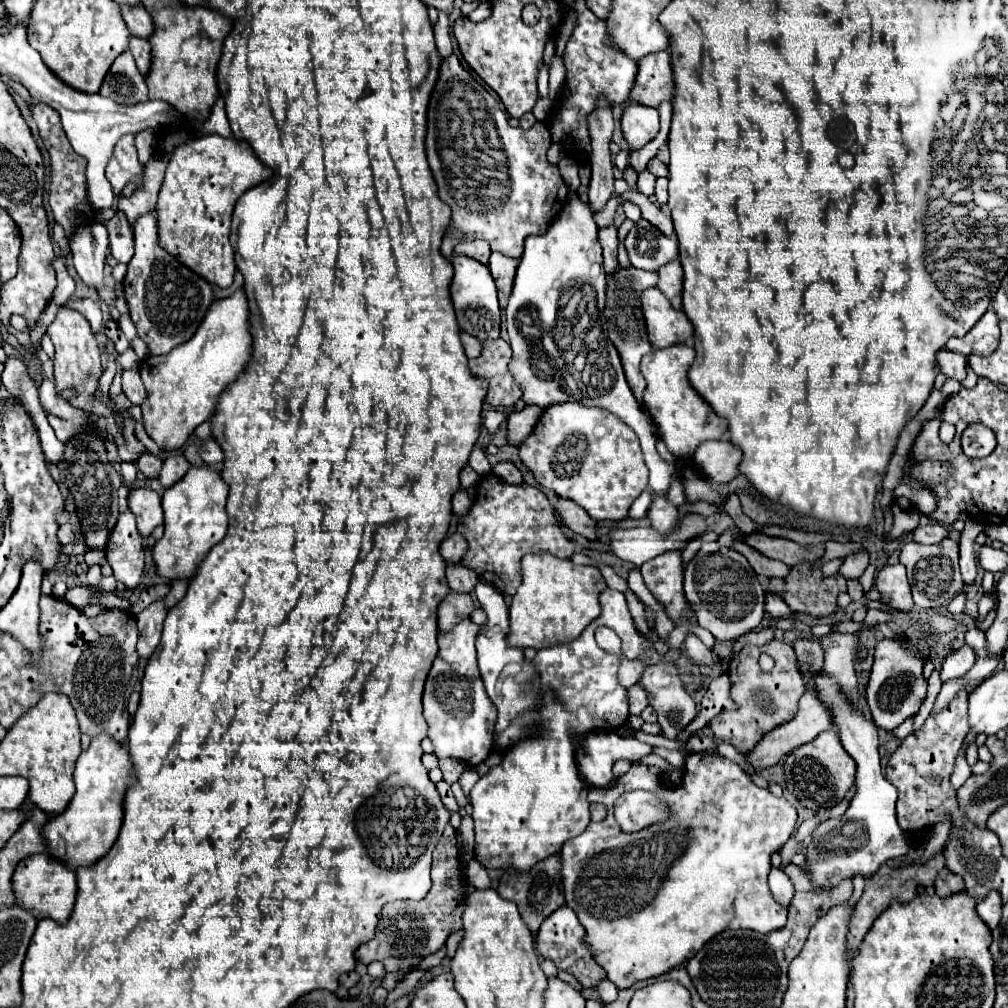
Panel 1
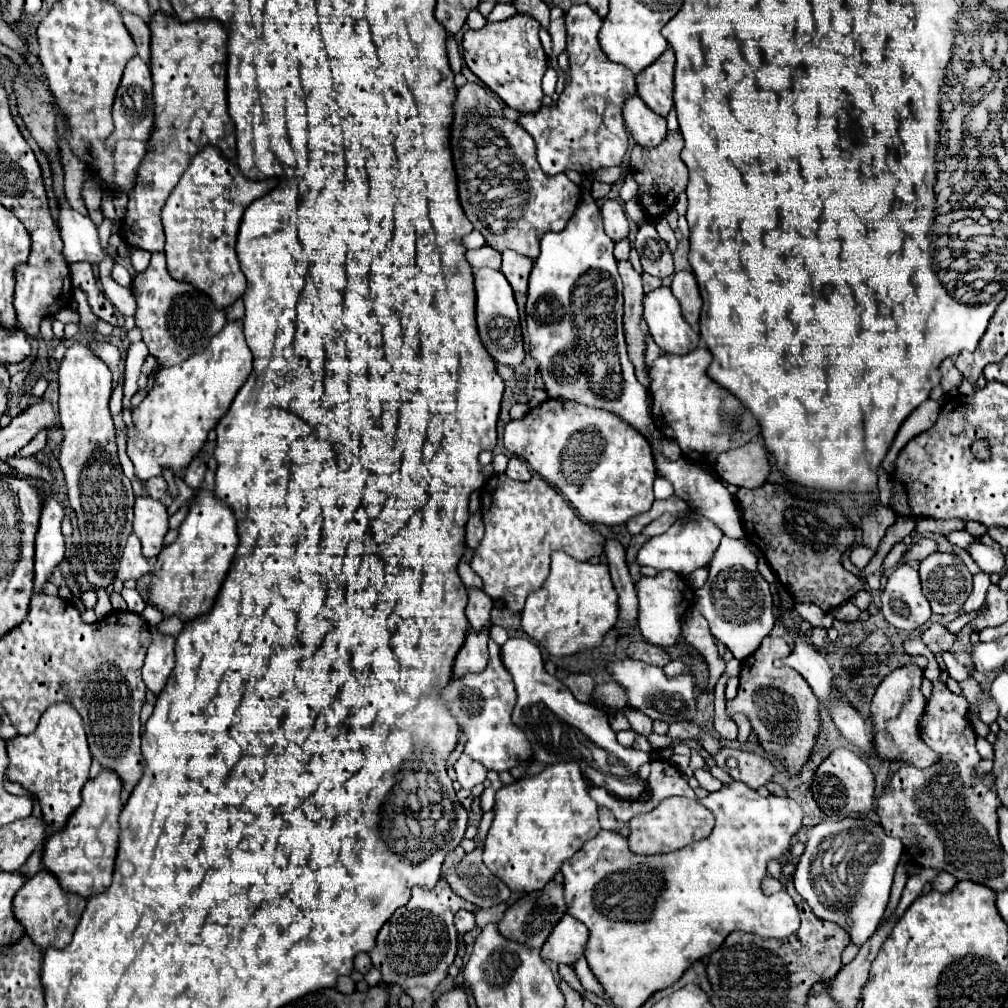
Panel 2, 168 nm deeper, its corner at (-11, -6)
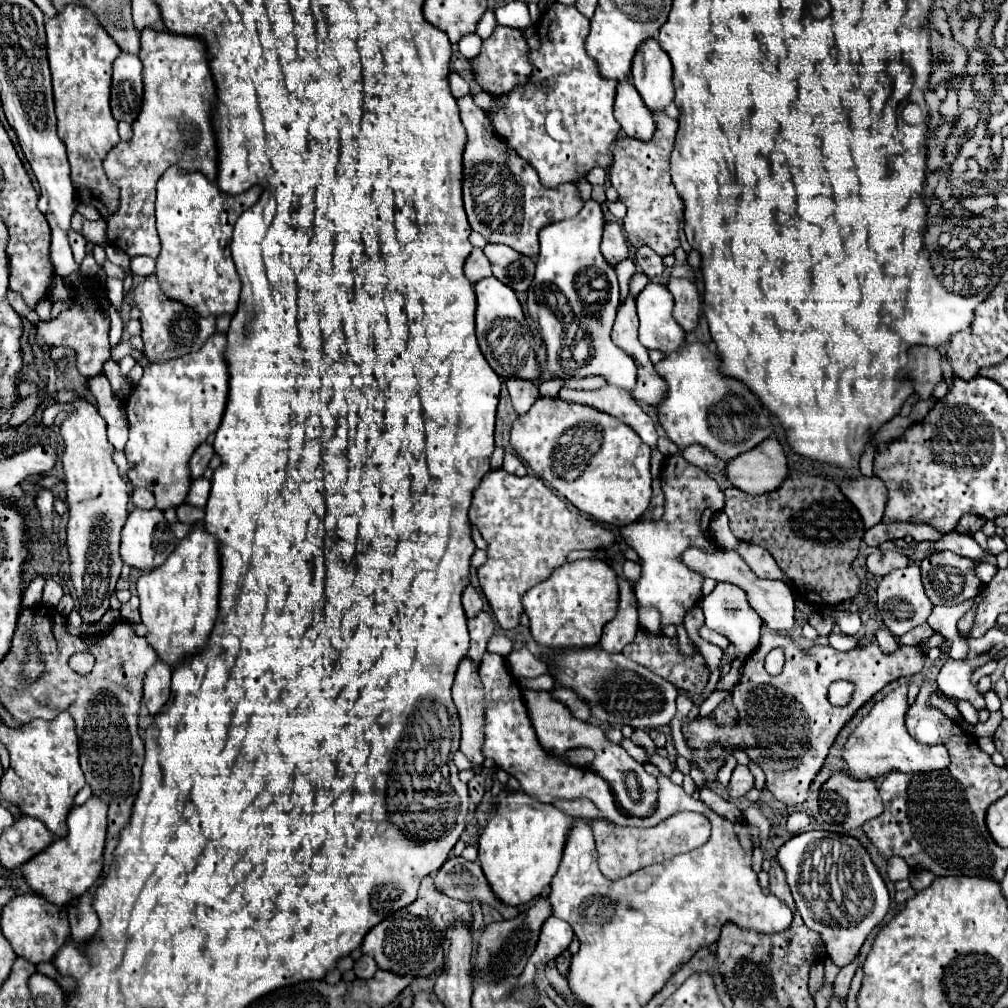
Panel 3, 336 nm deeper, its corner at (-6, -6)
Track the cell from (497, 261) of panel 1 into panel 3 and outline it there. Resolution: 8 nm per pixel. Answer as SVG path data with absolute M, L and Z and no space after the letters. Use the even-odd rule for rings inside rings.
M487 244L483 252L493 266L493 276L497 276L503 284L515 292L525 292L529 288L535 272L533 258L523 256L503 244Z

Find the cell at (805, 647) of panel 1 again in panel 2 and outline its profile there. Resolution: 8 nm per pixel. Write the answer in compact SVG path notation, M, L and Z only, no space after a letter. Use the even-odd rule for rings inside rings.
M812 628L812 636L810 636L810 640L812 640L812 646L816 646L816 648L826 648L828 646L828 630L826 628Z

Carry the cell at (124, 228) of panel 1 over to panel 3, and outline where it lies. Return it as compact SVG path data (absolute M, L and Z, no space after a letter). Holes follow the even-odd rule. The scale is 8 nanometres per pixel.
M147 256L131 258L131 272L137 276L149 276L155 272L155 260L147 258Z

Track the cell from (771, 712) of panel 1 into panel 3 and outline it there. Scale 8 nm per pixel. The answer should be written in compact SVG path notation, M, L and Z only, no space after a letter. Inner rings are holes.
M763 630L757 650L745 658L741 680L733 688L733 706L739 712L737 726L721 730L709 726L709 730L699 730L699 718L695 718L685 734L687 744L695 750L693 756L705 772L707 782L713 782L724 765L723 759L711 758L707 746L711 742L721 742L727 750L743 746L749 758L765 772L767 788L775 798L787 806L797 806L807 800L809 784L821 770L835 736L857 708L861 708L887 682L899 676L913 676L921 668L923 654L917 646L899 646L893 654L885 654L877 642L867 642L867 646L857 644L847 652L839 652L831 646L813 646L809 652L803 652L789 636ZM773 648L785 652L785 666L777 676L767 674L763 668L765 656ZM837 680L849 680L855 686L847 706L833 706L827 698L829 686Z

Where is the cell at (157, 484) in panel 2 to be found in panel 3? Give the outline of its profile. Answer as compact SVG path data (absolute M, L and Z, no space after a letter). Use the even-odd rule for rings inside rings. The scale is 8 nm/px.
M135 488L131 494L131 500L137 508L153 508L155 506L155 498L151 494L151 488Z

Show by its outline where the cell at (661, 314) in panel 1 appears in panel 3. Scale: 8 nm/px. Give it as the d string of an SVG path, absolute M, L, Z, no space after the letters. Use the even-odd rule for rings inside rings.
M649 282L637 296L639 340L649 350L675 352L685 342L683 328L673 318L673 298L663 284Z

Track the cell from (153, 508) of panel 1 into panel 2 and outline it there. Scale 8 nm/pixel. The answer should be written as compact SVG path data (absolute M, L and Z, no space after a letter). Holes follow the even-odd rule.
M138 496L136 504L134 504L134 534L142 542L142 554L144 554L144 558L156 558L162 552L166 532L168 532L166 506L162 502L158 502L158 500L148 498L148 496Z

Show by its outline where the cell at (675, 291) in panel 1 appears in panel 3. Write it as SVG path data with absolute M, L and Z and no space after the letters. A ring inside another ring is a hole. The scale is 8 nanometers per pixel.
M671 278L667 288L675 298L673 318L685 332L695 330L699 322L699 310L701 310L701 298L697 286L687 278Z

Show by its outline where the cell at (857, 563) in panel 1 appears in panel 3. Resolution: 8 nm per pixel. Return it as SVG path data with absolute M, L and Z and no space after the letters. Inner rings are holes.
M859 476L857 480L843 484L841 490L851 500L851 504L859 508L865 528L881 522L883 508L887 502L887 488L877 476L871 476L871 478Z

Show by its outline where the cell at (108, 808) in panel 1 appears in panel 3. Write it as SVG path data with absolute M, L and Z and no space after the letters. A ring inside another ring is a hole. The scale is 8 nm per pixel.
M95 794L81 806L73 806L67 816L67 836L51 842L43 852L21 866L21 872L37 894L43 894L53 904L67 904L89 892L103 872L103 848L107 828L107 802L95 798Z

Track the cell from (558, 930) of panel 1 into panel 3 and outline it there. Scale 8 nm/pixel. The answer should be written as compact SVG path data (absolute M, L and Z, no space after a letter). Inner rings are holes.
M549 916L545 920L543 928L541 928L541 936L539 936L537 948L533 952L533 958L527 962L527 966L525 966L519 982L521 984L531 982L537 964L539 962L551 962L551 960L555 960L559 954L563 954L569 948L569 944L571 944L573 938L575 938L573 928L567 922L563 922L563 920L555 918L555 916Z

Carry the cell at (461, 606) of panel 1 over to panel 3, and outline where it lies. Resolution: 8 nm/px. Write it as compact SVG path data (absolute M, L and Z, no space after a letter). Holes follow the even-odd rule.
M467 656L455 674L453 702L461 720L461 746L459 750L473 766L483 764L483 686L479 680L477 664Z

